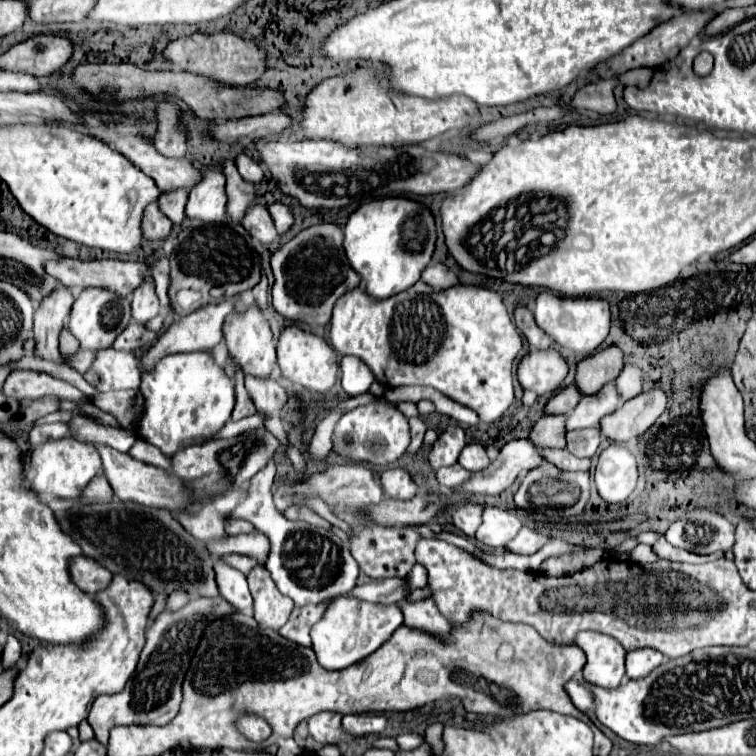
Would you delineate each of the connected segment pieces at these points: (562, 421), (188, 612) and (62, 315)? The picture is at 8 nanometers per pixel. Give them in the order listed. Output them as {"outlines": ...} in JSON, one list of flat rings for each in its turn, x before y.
{"outlines":[[[544,415,530,431,530,441,540,447,566,447,566,415]],[[222,597,192,599,178,611,162,611,156,621,146,629,146,645,140,653,140,661,126,687,114,695,100,695,88,715,98,743,108,745,108,727,116,725,166,725,170,723,182,701,182,679,190,665,190,657,202,637,204,627,222,615,232,613,232,605]],[[60,287,50,297,40,303,34,315,34,355,44,361,62,365,62,355,58,351,58,335,66,325,70,307,74,305,74,295,68,287]]]}

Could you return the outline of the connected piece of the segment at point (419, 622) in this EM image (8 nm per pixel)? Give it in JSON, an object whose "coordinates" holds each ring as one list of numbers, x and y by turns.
{"coordinates":[[430,599,416,601,416,603,404,603,402,613,404,613,406,627,434,635,440,641,450,639,450,623,446,623,446,617,438,613,436,605]]}

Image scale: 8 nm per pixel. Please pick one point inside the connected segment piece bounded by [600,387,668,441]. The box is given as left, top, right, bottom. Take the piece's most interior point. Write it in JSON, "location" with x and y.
{"location":[634,417]}

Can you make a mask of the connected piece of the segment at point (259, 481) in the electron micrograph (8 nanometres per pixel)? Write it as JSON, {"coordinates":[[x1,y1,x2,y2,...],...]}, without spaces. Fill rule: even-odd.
{"coordinates":[[270,459,270,463,258,475,254,475,254,479,250,479,248,497,238,505,238,509,230,517,246,519,256,529,268,535,272,547,268,553,266,569,270,571,278,591,290,597,296,607,308,603,322,603,350,591,358,579,358,563,354,561,348,545,332,531,308,525,304,521,290,521,284,515,280,515,272,503,274,477,276,463,274,459]]}

